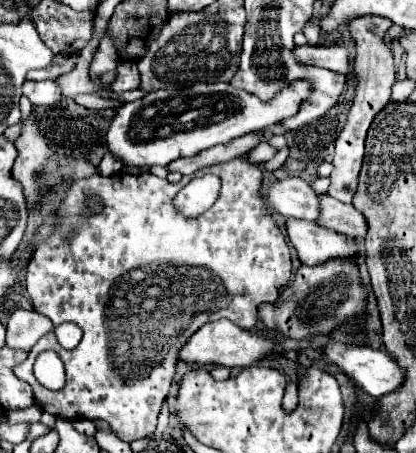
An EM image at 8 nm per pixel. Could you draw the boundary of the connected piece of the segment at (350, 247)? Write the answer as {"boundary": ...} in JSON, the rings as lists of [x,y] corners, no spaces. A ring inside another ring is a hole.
{"boundary":[[[288,217],[286,233],[290,243],[298,251],[300,261],[306,265],[318,265],[332,257],[356,257],[358,253],[354,239],[324,229],[314,221]]]}

